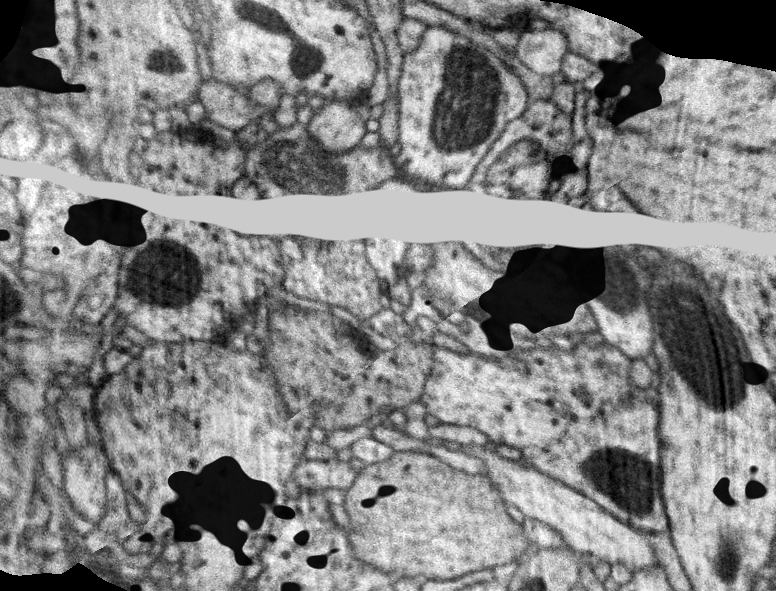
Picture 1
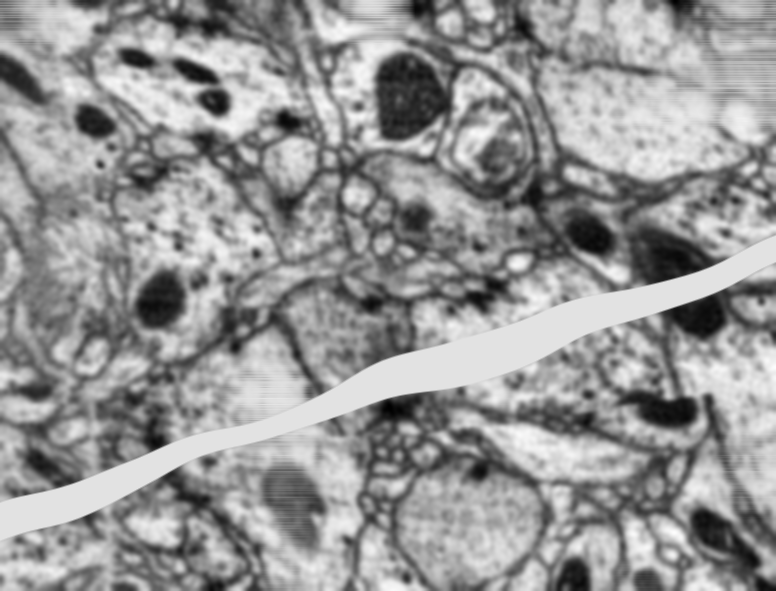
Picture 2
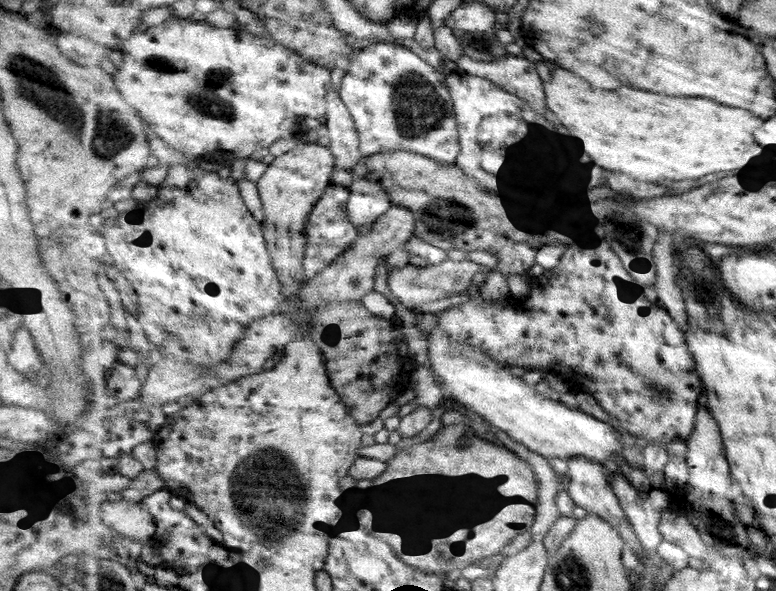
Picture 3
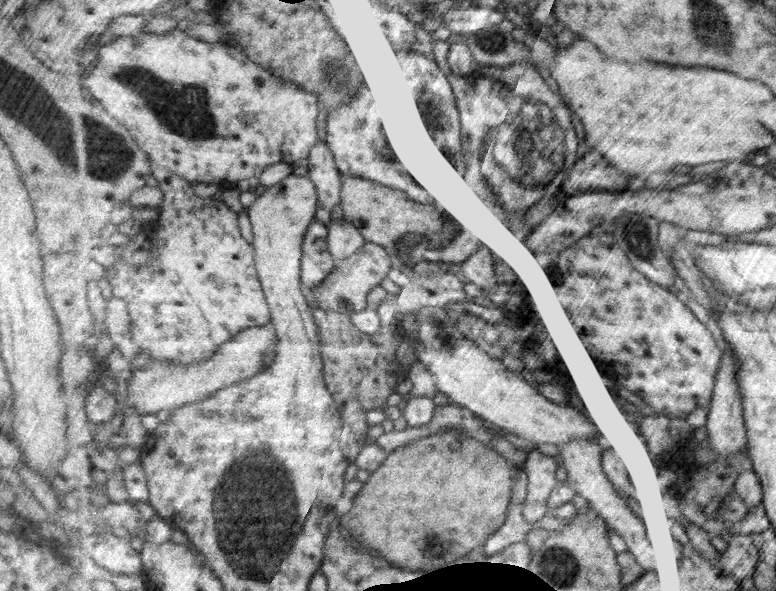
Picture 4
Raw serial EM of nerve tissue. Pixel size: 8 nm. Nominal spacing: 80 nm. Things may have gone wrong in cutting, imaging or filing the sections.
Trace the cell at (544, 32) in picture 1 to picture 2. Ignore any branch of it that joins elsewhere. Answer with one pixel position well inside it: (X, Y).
(451, 23)

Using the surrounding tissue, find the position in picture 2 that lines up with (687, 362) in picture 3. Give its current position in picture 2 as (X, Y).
(676, 378)

